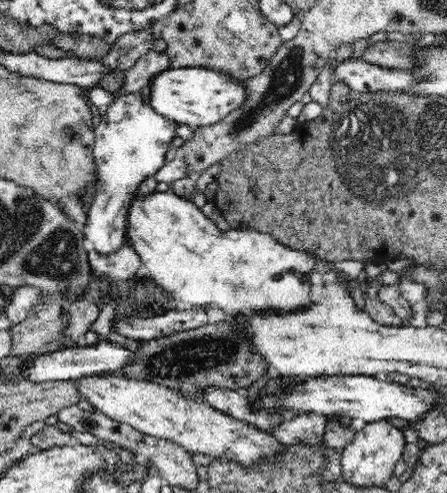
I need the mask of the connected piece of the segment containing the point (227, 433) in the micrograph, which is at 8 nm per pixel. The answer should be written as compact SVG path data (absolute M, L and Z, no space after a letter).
M109 374L101 376L85 376L78 378L74 382L79 383L79 389L83 393L91 406L97 411L101 411L109 418L117 422L132 426L135 430L148 434L150 437L167 439L181 445L185 450L192 452L201 452L208 454L213 458L221 457L231 460L234 464L239 464L242 468L256 470L259 472L264 466L275 467L284 463L284 455L287 452L287 446L273 438L268 432L246 423L209 406L203 400L189 400L181 396L181 393L165 387L163 385L153 384L147 381L129 380L125 377L109 377Z

